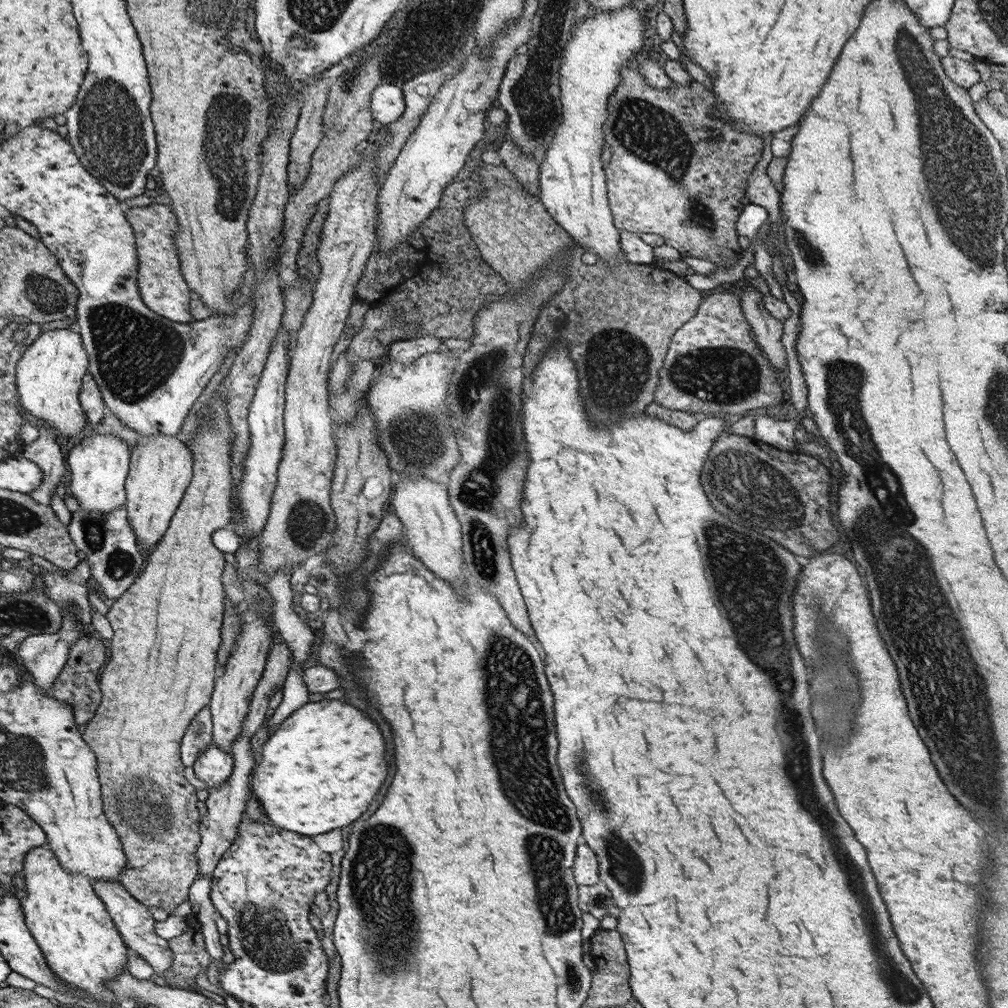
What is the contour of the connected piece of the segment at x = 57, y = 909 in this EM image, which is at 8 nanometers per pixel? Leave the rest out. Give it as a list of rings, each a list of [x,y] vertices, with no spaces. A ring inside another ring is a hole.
[[[42,844],[28,852],[24,858],[22,873],[27,886],[27,896],[20,900],[22,914],[50,971],[70,989],[88,994],[92,1000],[101,1000],[105,1006],[116,1004],[118,997],[106,984],[114,981],[127,970],[127,961],[131,952],[110,918],[104,901],[92,888],[91,879],[82,874],[66,872],[66,868],[62,868],[62,864],[58,862],[58,858],[48,844]]]

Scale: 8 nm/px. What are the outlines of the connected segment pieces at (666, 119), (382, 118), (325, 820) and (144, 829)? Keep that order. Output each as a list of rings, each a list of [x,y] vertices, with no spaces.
[[[624,66],[620,70],[622,75],[622,84],[618,84],[616,92],[608,98],[607,120],[604,122],[604,140],[607,146],[612,150],[612,156],[608,166],[604,167],[604,174],[606,175],[607,184],[607,198],[609,200],[610,210],[613,216],[615,227],[620,231],[628,230],[628,232],[636,232],[638,235],[657,234],[660,235],[666,243],[673,246],[681,254],[681,258],[686,256],[694,256],[694,258],[704,258],[704,260],[716,263],[716,270],[723,270],[729,266],[733,266],[736,261],[740,259],[743,254],[742,247],[738,242],[738,230],[736,230],[736,223],[738,217],[742,213],[746,196],[746,185],[748,179],[752,176],[755,166],[762,156],[762,143],[764,138],[754,135],[754,133],[742,133],[738,127],[735,126],[733,120],[725,120],[714,116],[714,108],[716,108],[717,100],[716,94],[706,86],[696,80],[692,80],[690,84],[676,84],[672,82],[670,88],[658,90],[646,83],[642,73]]]
[[[382,83],[372,91],[370,113],[373,119],[384,125],[398,120],[405,112],[402,89],[391,83]]]
[[[322,699],[298,708],[267,738],[261,754],[251,782],[262,810],[274,826],[311,837],[352,824],[366,812],[370,800],[388,776],[386,742],[378,726],[364,712],[342,700]]]
[[[216,399],[210,406],[210,417],[204,425],[198,425],[196,428],[196,436],[192,439],[184,440],[184,444],[190,448],[193,456],[193,478],[190,485],[187,487],[186,493],[180,501],[178,510],[172,516],[173,520],[170,522],[168,529],[164,536],[159,540],[156,549],[153,549],[148,558],[146,569],[136,577],[126,593],[120,596],[114,602],[112,608],[109,609],[106,618],[113,628],[113,637],[108,644],[109,658],[103,666],[99,677],[99,684],[102,692],[100,705],[96,709],[94,716],[85,724],[83,740],[86,745],[94,752],[96,756],[96,768],[98,772],[98,780],[100,780],[100,788],[102,788],[102,802],[104,804],[104,814],[114,826],[122,844],[123,851],[126,855],[126,868],[122,872],[120,884],[131,894],[138,902],[146,905],[148,909],[162,907],[168,912],[168,916],[172,914],[173,909],[188,900],[188,893],[191,884],[198,876],[198,856],[195,855],[198,845],[201,843],[200,834],[200,812],[196,806],[198,804],[198,797],[196,797],[196,787],[194,787],[184,777],[184,764],[180,758],[181,740],[186,733],[190,722],[196,718],[196,714],[204,708],[209,706],[213,690],[215,689],[216,680],[216,653],[220,650],[222,644],[222,617],[224,616],[224,599],[227,598],[225,594],[224,583],[222,583],[222,574],[224,574],[224,566],[226,560],[224,553],[220,551],[214,543],[212,543],[212,535],[220,529],[230,527],[232,520],[232,511],[230,511],[230,501],[233,488],[233,477],[231,474],[230,448],[232,448],[232,440],[234,440],[234,431],[226,413],[226,401],[224,399]]]

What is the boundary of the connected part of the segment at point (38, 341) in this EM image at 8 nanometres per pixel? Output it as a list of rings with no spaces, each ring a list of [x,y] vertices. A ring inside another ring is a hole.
[[[64,328],[40,334],[24,351],[16,367],[16,386],[22,408],[26,408],[32,418],[44,420],[46,426],[54,428],[62,438],[78,438],[87,422],[79,394],[88,365],[88,355],[80,333]]]

